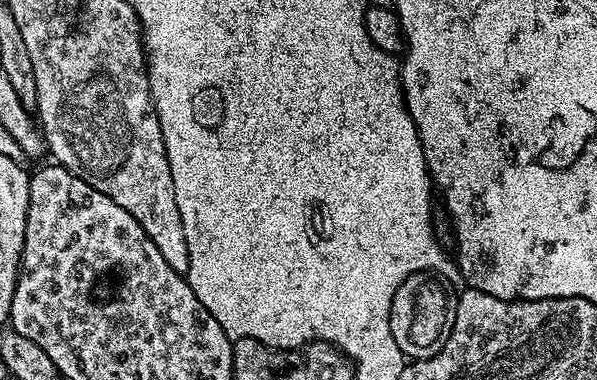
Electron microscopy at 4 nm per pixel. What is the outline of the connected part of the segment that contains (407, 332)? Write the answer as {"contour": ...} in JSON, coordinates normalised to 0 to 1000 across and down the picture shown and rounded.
{"contour":[[[700,716],[678,732],[675,747],[665,755],[652,813],[652,850],[662,905],[690,950],[732,932],[759,858],[755,784],[752,795],[744,758],[725,732],[730,729],[715,716]]]}

